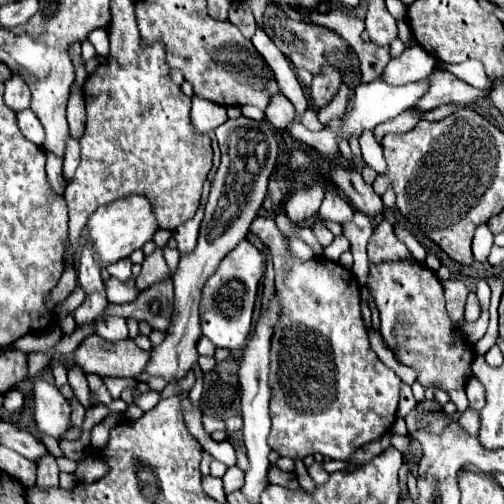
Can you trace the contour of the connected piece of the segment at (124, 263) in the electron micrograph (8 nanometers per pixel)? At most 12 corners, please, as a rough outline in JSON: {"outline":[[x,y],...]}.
{"outline":[[130,259],[108,265],[108,273],[126,283],[132,277]]}

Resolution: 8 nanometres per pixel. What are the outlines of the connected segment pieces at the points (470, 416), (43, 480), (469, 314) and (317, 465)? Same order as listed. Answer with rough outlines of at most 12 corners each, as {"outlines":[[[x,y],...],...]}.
{"outlines":[[[466,409],[460,417],[462,427],[478,435],[480,413]],[[54,455],[38,463],[36,485],[40,489],[58,487],[58,467]],[[476,293],[468,295],[464,321],[474,323],[480,317]],[[315,461],[307,470],[316,484],[324,484],[330,477]]]}

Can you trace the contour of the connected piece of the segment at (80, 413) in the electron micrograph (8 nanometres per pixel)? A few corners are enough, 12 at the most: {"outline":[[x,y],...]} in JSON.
{"outline":[[78,399],[70,401],[70,421],[74,427],[82,425],[84,407]]}

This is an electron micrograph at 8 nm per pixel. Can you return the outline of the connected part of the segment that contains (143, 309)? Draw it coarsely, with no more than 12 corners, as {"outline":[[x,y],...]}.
{"outline":[[164,279],[124,305],[108,303],[99,319],[110,316],[148,321],[166,331],[174,287]]}

